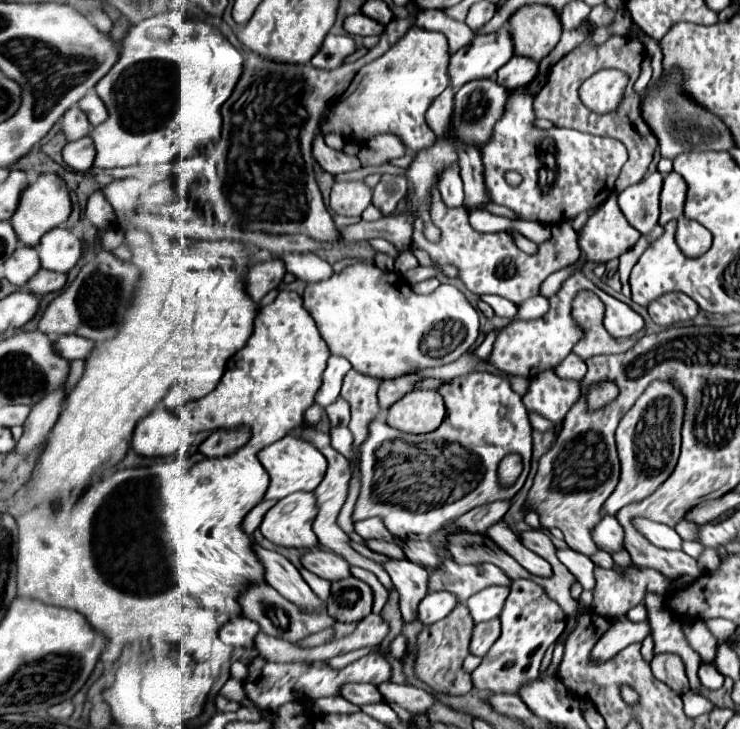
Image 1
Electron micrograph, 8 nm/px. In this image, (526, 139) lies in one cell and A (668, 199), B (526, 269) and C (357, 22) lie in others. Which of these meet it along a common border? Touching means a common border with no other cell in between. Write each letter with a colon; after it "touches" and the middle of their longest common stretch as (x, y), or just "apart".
A: apart
B: touches (561, 224)
C: apart

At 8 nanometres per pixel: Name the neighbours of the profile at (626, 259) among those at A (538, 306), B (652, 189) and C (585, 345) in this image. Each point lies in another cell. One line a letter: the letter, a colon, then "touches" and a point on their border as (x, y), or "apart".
A: apart
B: touches (650, 231)
C: apart

